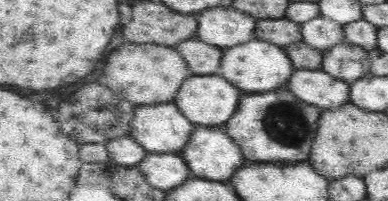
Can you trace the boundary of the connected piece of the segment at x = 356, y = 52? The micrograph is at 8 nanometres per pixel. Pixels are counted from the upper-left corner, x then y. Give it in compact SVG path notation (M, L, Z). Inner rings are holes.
M348 41L323 50L320 69L344 81L356 81L371 73L368 50Z

